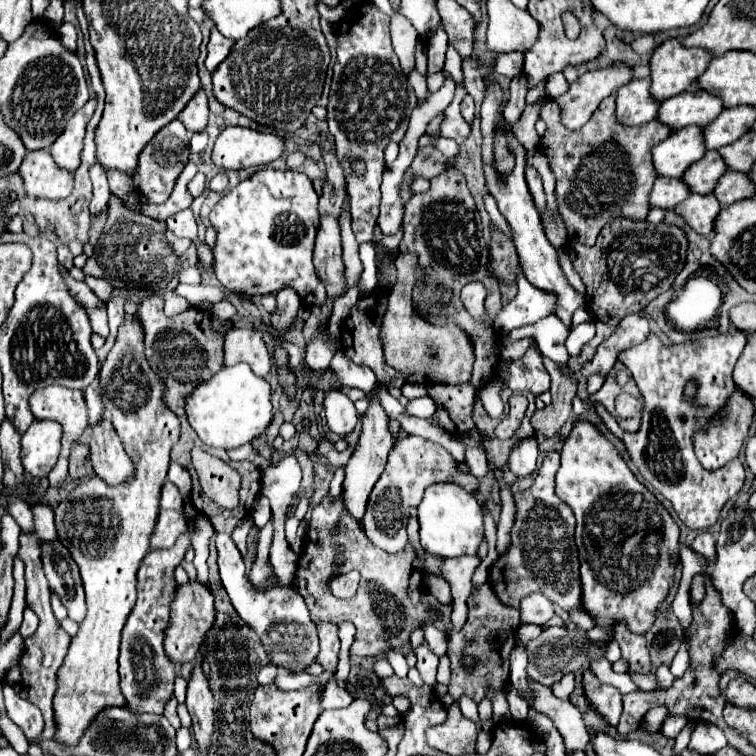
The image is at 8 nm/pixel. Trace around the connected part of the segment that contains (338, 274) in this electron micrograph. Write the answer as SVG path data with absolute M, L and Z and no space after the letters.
M321 216L317 240L313 250L313 264L317 276L327 288L327 296L337 298L343 292L343 260L341 260L341 228L338 216Z

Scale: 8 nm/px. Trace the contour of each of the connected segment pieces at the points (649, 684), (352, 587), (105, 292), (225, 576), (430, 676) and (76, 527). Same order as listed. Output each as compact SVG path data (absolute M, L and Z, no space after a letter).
M633 674L631 678L639 690L657 690L657 678L655 674Z
M347 572L329 580L329 590L335 598L355 596L359 588L359 572Z
M86 275L84 281L100 300L105 302L111 296L113 287L105 278Z
M223 532L217 534L217 550L219 550L219 572L223 588L227 590L231 604L241 616L241 620L261 638L261 644L267 656L271 658L271 664L287 668L291 674L305 672L317 658L319 640L317 640L317 628L309 618L309 610L303 596L293 588L269 588L265 592L253 588L249 578L245 576L243 556L229 534Z
M423 642L421 646L415 648L415 656L417 656L417 670L423 678L423 682L431 688L435 688L437 680L435 680L435 672L437 672L437 656L429 650L427 642Z
M135 314L125 316L119 328L117 342L99 372L99 380L103 390L105 412L109 412L111 422L125 444L125 452L135 464L135 474L133 480L127 480L125 484L117 484L117 486L107 486L99 478L85 480L77 488L73 488L71 494L55 508L55 526L59 532L59 540L69 548L73 560L79 564L85 596L87 596L87 616L81 622L79 632L71 640L63 666L57 672L57 692L53 698L55 724L57 724L57 732L53 740L69 746L77 744L77 740L85 734L85 728L89 728L89 724L93 722L93 718L97 718L97 714L101 714L105 708L125 704L117 674L121 628L125 626L125 620L135 604L137 568L145 558L145 552L149 552L149 538L153 534L159 514L159 498L161 498L159 492L161 492L161 484L167 478L169 452L173 444L179 440L179 418L163 402L165 386L161 378L151 370L143 354L143 330Z

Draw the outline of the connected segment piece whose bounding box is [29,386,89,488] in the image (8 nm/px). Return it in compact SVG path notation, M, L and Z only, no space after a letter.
M45 386L37 392L33 392L33 396L29 398L29 408L35 416L35 420L55 420L61 424L63 428L63 436L61 436L61 454L59 454L59 462L55 464L55 468L51 470L51 474L47 476L49 486L51 488L61 488L63 482L67 480L67 458L69 458L69 448L75 440L79 440L83 436L83 430L89 426L87 424L87 406L85 406L85 398L81 390L69 390L65 386Z

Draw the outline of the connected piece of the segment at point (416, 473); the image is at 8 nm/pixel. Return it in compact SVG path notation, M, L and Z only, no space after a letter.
M407 436L397 442L397 448L391 450L389 462L385 466L385 472L377 480L367 512L363 518L363 530L365 536L379 548L383 548L389 554L397 554L407 546L407 518L409 508L419 506L423 498L423 490L437 482L455 482L467 492L479 492L479 480L473 474L463 474L457 470L455 458L441 448L439 444L433 444L429 440L423 440L421 436Z

